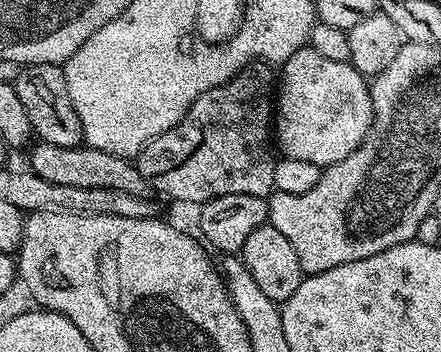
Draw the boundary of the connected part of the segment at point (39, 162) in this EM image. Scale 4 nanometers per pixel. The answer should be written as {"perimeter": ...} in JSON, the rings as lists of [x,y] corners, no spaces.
{"perimeter":[[[35,142],[30,145],[30,148],[30,171],[35,172],[49,182],[57,182],[60,186],[104,188],[105,190],[121,190],[125,194],[148,195],[147,180],[141,178],[138,167],[128,157],[105,154],[105,150],[97,150],[86,146],[70,148],[69,146],[53,146],[52,144]]]}

